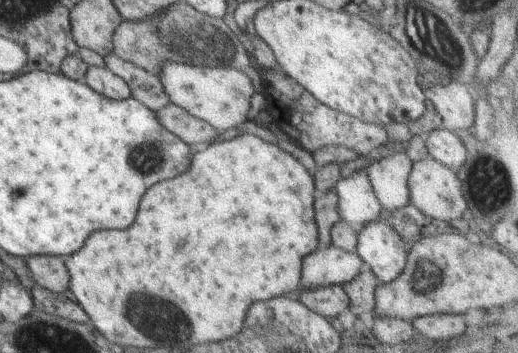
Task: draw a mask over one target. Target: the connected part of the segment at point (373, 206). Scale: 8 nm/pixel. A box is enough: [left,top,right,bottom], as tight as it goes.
[335,167,382,232]

